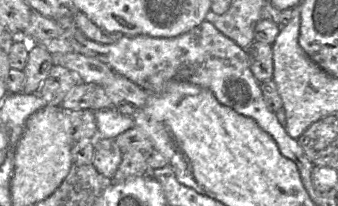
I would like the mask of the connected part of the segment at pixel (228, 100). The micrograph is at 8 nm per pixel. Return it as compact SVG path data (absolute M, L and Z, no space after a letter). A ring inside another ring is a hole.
M62 17L54 21L66 32L73 51L100 60L148 93L160 93L165 84L172 80L186 81L209 89L221 104L255 120L275 140L280 153L297 165L303 185L312 181L314 164L307 158L297 139L288 135L275 113L267 108L260 82L251 71L247 51L222 34L210 20L206 19L175 37L123 35L112 44L88 39L72 17Z

